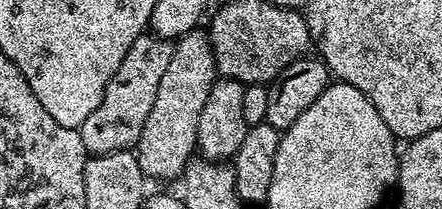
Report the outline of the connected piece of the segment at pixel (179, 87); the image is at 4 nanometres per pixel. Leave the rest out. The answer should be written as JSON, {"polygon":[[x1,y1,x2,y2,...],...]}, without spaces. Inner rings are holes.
{"polygon":[[190,31,173,41,172,58,160,77,160,86,156,86,152,110,148,118,144,118,144,130,136,145,136,155,143,176,151,181,177,181,198,147,200,110,204,110,208,90,212,90,216,79,210,38,205,31,200,31]]}

